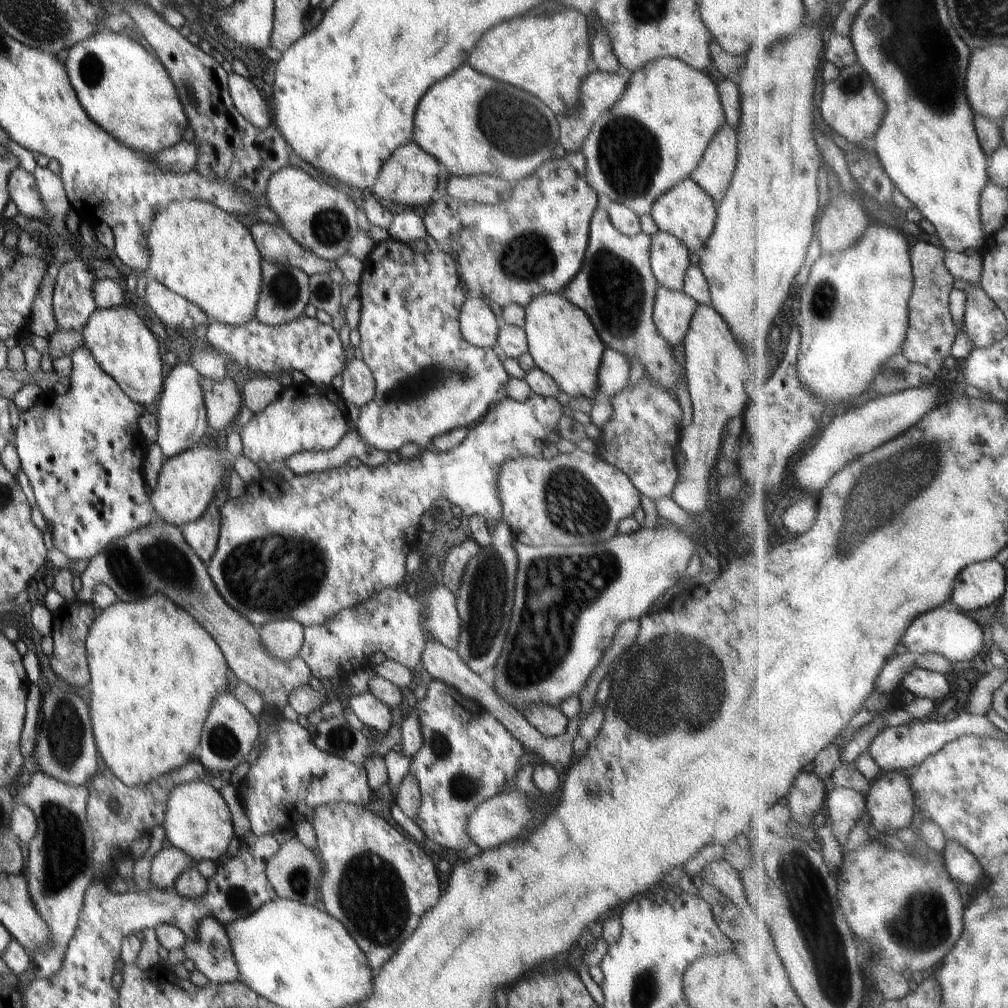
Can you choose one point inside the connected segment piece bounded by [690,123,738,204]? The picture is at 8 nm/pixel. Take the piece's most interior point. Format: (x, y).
(713, 174)

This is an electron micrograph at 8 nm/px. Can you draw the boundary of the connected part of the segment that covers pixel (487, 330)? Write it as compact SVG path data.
M468 296L460 308L462 337L477 348L494 348L499 332L498 322L488 301L482 296Z

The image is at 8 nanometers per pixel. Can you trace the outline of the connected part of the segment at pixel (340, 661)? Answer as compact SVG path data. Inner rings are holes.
M434 583L426 594L418 592L416 596L398 588L386 588L377 591L376 597L368 601L340 610L324 624L304 627L298 657L304 660L316 678L327 681L339 674L359 671L361 666L367 665L373 653L378 652L413 671L423 657L428 638L434 638L446 648L456 651L461 627L456 597L444 584Z

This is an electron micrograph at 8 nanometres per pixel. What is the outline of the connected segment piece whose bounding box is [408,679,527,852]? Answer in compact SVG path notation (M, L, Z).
M430 680L426 687L426 698L422 702L417 702L416 714L420 720L420 734L422 734L422 747L410 762L410 774L416 778L418 788L421 794L421 802L418 815L413 820L418 827L424 832L427 838L452 850L464 850L471 843L468 836L468 816L483 804L486 800L503 793L507 788L515 787L518 771L521 770L525 758L525 748L508 733L508 730L498 723L496 730L496 750L494 750L494 742L492 742L492 750L482 746L482 736L484 730L478 724L476 716L462 708L450 694L446 684L440 680Z

